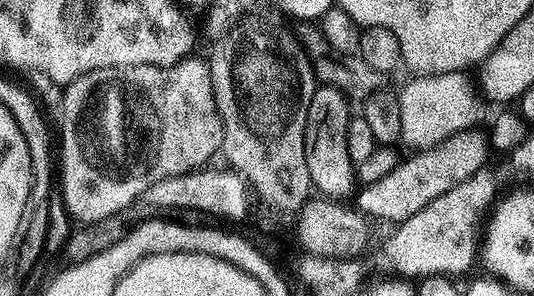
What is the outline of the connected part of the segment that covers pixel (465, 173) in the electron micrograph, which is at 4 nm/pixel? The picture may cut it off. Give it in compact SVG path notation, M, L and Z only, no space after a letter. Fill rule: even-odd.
M471 129L454 133L441 144L433 148L417 150L409 154L409 159L401 158L392 170L385 170L373 183L368 183L360 191L360 196L354 200L355 206L373 220L389 219L392 225L406 221L418 213L434 197L442 197L442 193L450 193L454 185L462 185L474 173L485 170L490 154L489 136L480 129Z

